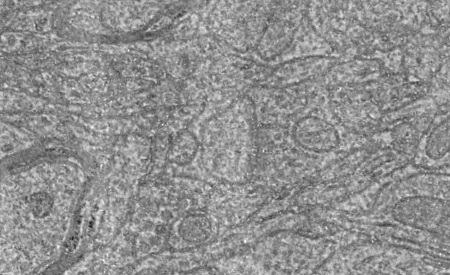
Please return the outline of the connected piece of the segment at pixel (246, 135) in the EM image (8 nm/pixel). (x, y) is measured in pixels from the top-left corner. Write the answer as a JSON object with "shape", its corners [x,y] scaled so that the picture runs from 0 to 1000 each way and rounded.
{"shape":[[[536,342],[507,396],[456,447],[449,498],[451,600],[471,640],[520,669],[558,655],[571,567],[567,389],[560,364]]]}

